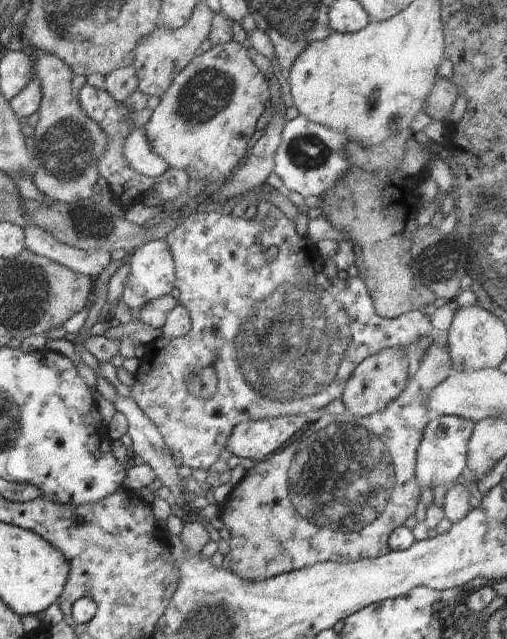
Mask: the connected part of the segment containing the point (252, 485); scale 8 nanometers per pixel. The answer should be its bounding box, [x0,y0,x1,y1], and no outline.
[216,333,455,580]

